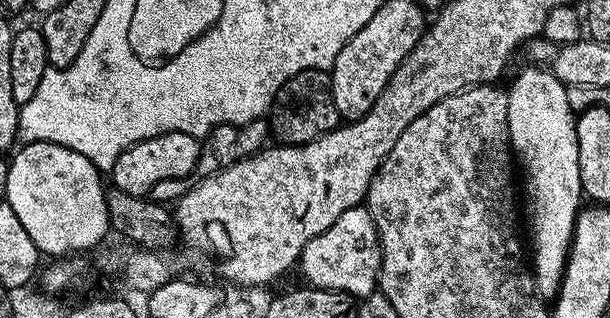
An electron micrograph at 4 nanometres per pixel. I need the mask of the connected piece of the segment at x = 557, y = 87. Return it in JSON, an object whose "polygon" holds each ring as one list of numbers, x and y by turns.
{"polygon":[[527,67,516,78,512,85,507,86,508,90,508,139,512,142,512,152,515,160,524,168,524,189,528,192,528,221,532,224,532,249,530,245,530,268,532,277,536,280,536,292,545,299,555,298,556,292,560,290,560,284,564,278,564,268,568,262,568,252,572,246,572,236,576,226,576,216,580,214,582,208,582,179,578,171,578,135,576,134,576,117,573,114,570,103,568,102,568,90,565,85,559,81,551,68,548,67]]}

